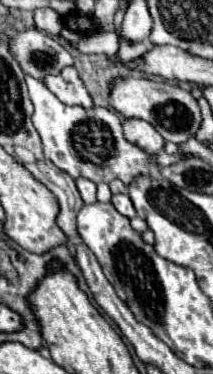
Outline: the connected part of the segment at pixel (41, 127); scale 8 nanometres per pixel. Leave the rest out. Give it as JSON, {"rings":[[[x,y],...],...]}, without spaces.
{"rings":[[[27,76],[25,80],[29,86],[29,98],[35,106],[33,126],[41,136],[43,154],[57,168],[65,170],[71,178],[83,176],[93,180],[95,184],[99,182],[109,184],[113,178],[119,178],[125,184],[129,184],[133,176],[139,174],[149,176],[157,168],[143,148],[137,148],[135,144],[125,140],[121,118],[113,110],[105,108],[85,110],[81,106],[61,104],[61,100],[57,100],[41,80],[33,80],[31,76]]]}

